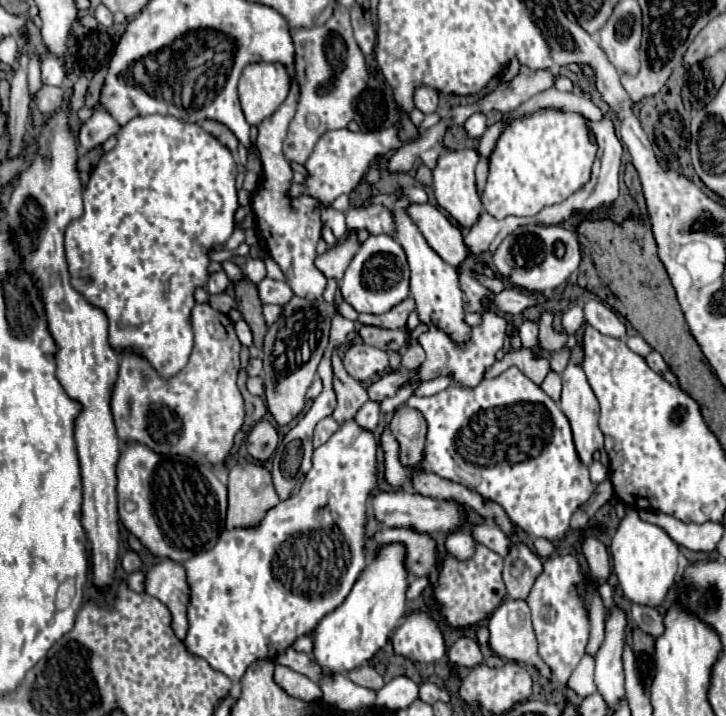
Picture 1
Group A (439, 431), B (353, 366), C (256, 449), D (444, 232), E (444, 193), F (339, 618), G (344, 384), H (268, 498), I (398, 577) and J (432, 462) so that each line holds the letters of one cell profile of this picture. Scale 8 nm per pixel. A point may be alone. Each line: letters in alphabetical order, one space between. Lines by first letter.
A J
B
C
D
E
F I
G
H

